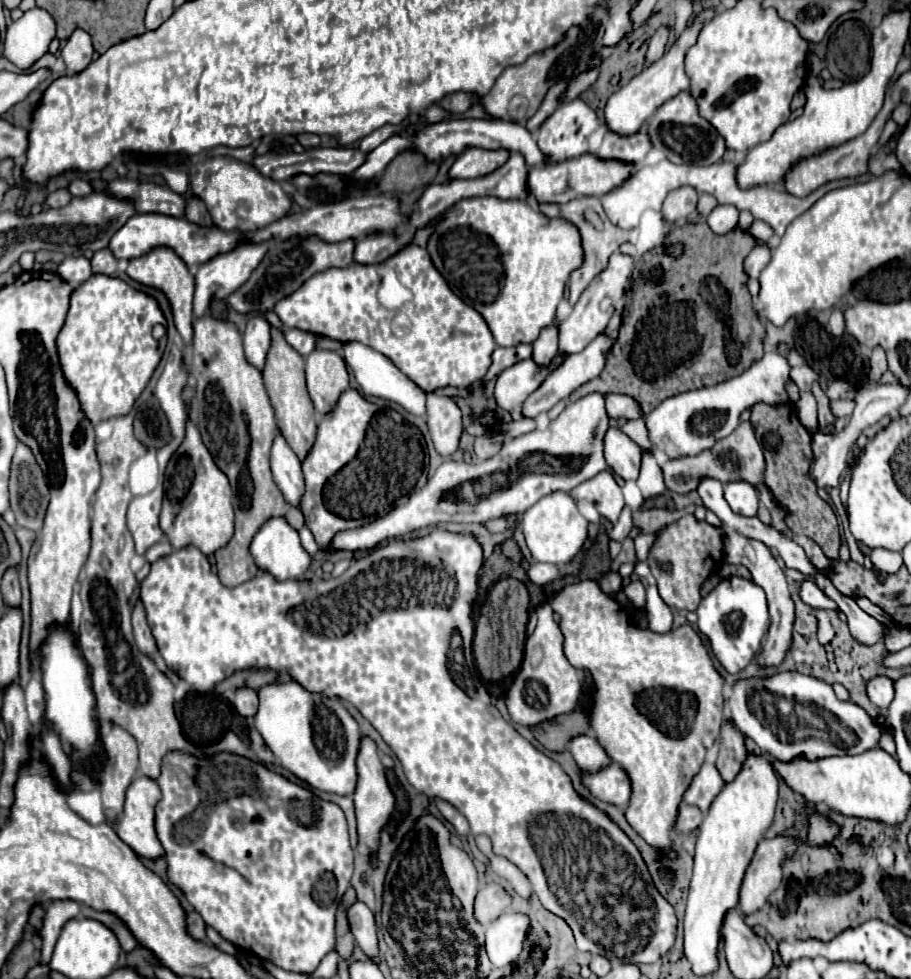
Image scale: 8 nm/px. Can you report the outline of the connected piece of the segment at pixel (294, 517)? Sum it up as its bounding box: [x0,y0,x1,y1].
[285,507,305,531]

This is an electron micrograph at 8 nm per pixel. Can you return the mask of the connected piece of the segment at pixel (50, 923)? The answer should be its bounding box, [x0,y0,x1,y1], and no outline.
[43,901,81,963]

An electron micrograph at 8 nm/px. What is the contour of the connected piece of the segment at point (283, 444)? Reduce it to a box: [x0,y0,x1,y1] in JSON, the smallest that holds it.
[271,431,303,505]

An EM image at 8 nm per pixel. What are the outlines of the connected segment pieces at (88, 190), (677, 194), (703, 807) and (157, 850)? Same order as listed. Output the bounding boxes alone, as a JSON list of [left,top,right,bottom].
[[69,179,93,197],[661,185,699,223],[683,763,725,813],[113,775,163,859]]

